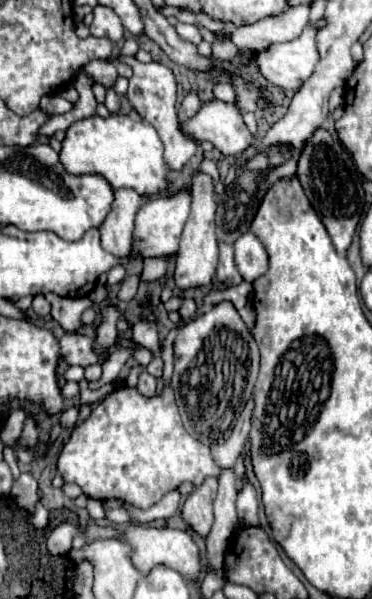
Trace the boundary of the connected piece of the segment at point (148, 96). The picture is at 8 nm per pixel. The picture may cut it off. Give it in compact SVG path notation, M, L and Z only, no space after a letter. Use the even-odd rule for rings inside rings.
M120 55L119 61L127 63L133 70L133 76L129 80L129 90L127 90L127 98L131 106L137 110L137 114L143 120L147 120L159 132L159 138L165 146L165 162L169 164L169 168L181 170L185 162L197 154L197 144L179 130L179 120L177 120L177 110L175 110L177 82L175 82L173 72L159 62L141 64L135 57Z

